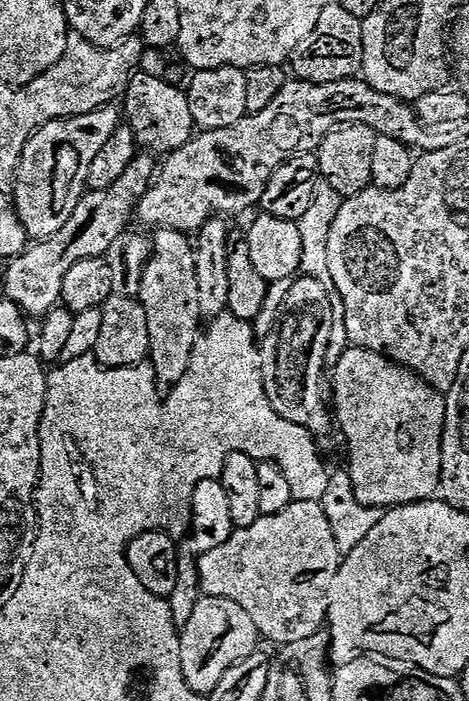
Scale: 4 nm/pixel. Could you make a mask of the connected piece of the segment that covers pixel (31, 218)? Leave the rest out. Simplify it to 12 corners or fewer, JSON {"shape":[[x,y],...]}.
{"shape":[[115,103],[41,124],[14,177],[21,227],[57,236],[86,195]]}

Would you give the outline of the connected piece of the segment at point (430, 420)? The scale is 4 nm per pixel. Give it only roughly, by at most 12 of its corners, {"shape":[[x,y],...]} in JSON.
{"shape":[[349,347],[336,412],[356,501],[440,487],[444,421],[385,357]]}

